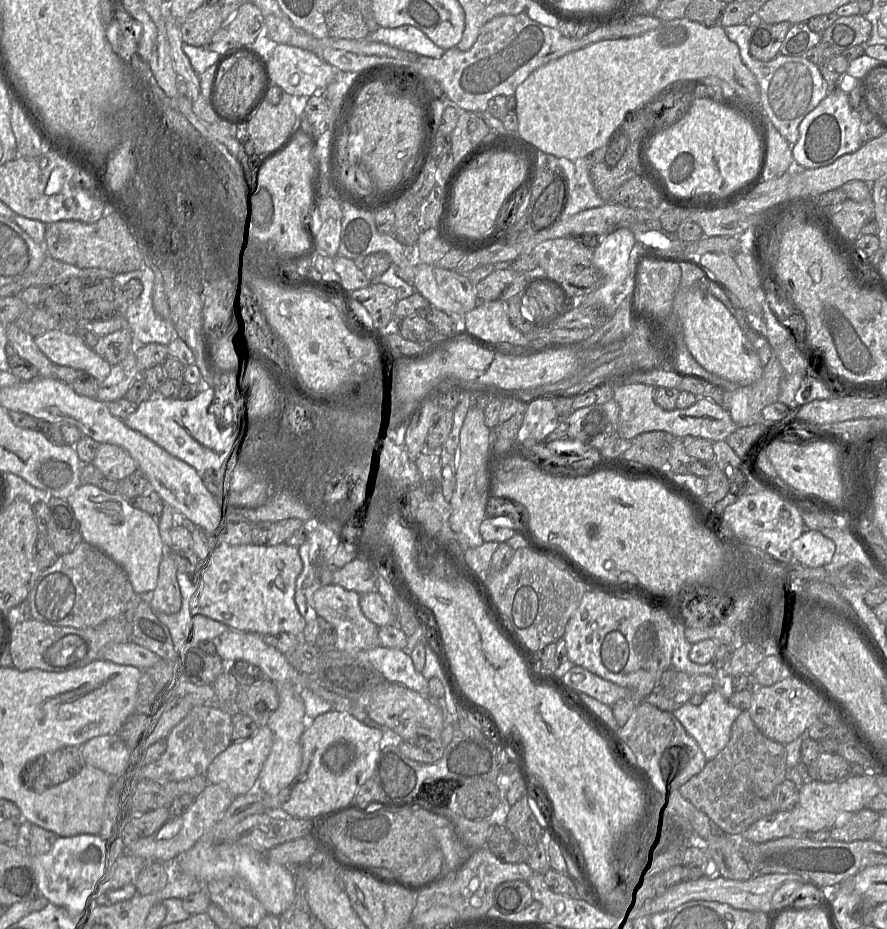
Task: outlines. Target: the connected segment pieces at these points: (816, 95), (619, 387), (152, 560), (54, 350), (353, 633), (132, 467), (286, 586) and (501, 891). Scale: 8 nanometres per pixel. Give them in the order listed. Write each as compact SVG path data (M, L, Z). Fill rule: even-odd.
M753 13L745 24L725 27L724 31L727 37L738 46L743 64L755 76L767 117L790 144L795 144L799 138L799 124L828 95L828 86L820 68L805 56L792 57L778 54L767 62L754 59L750 54L750 27L757 27L761 22L758 14Z
M619 380L613 384L613 399L620 407L616 433L621 438L631 440L644 432L663 431L676 439L694 436L717 442L725 441L738 428L721 405L704 397L697 397L697 401L686 409L664 410L654 402L654 389L651 385L628 384Z
M81 479L67 491L81 536L106 552L124 570L136 595L145 595L157 585L162 560L162 540L156 517L115 486Z
M53 329L33 338L40 352L55 365L83 370L98 382L103 381L110 373L112 365L74 333Z
M323 585L314 594L314 607L319 617L324 618L336 629L336 648L342 652L359 652L376 648L380 645L379 627L367 619L360 607L361 595L339 585Z
M98 443L92 460L102 473L123 479L137 470L137 464L122 447L112 443Z
M286 543L276 546L251 544L236 550L223 550L214 563L201 566L191 574L178 574L179 589L182 601L188 601L191 613L204 613L242 632L302 636L306 627L306 603L301 581L303 569L303 560L296 546Z
M520 878L499 882L493 888L493 907L501 913L519 912L532 902L532 890Z

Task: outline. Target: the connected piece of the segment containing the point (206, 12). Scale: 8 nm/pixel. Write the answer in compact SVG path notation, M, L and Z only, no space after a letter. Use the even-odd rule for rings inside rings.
M204 3L191 12L180 26L183 43L207 46L215 32L223 26L218 4Z

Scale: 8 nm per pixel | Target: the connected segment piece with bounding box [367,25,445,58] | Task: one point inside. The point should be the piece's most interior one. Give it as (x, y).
(409, 38)

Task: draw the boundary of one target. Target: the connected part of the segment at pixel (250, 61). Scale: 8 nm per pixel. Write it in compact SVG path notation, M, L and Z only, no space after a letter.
M242 52L226 59L216 74L214 103L219 112L236 117L244 114L265 92L268 86L268 70L259 57Z

